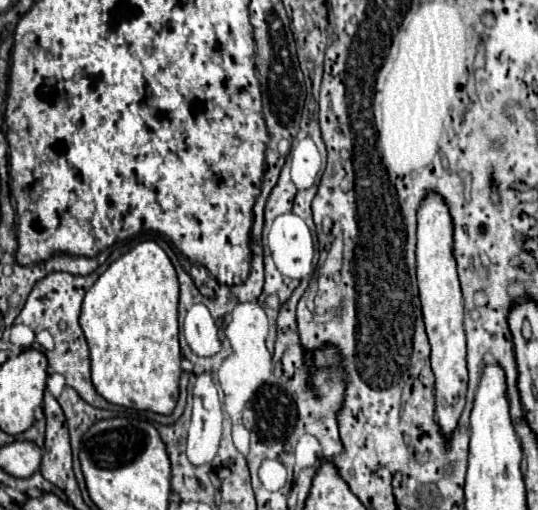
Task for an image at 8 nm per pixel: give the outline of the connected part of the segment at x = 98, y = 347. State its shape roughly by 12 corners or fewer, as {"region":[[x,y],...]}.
{"region":[[152,240],[82,302],[110,404],[178,402],[178,278]]}

